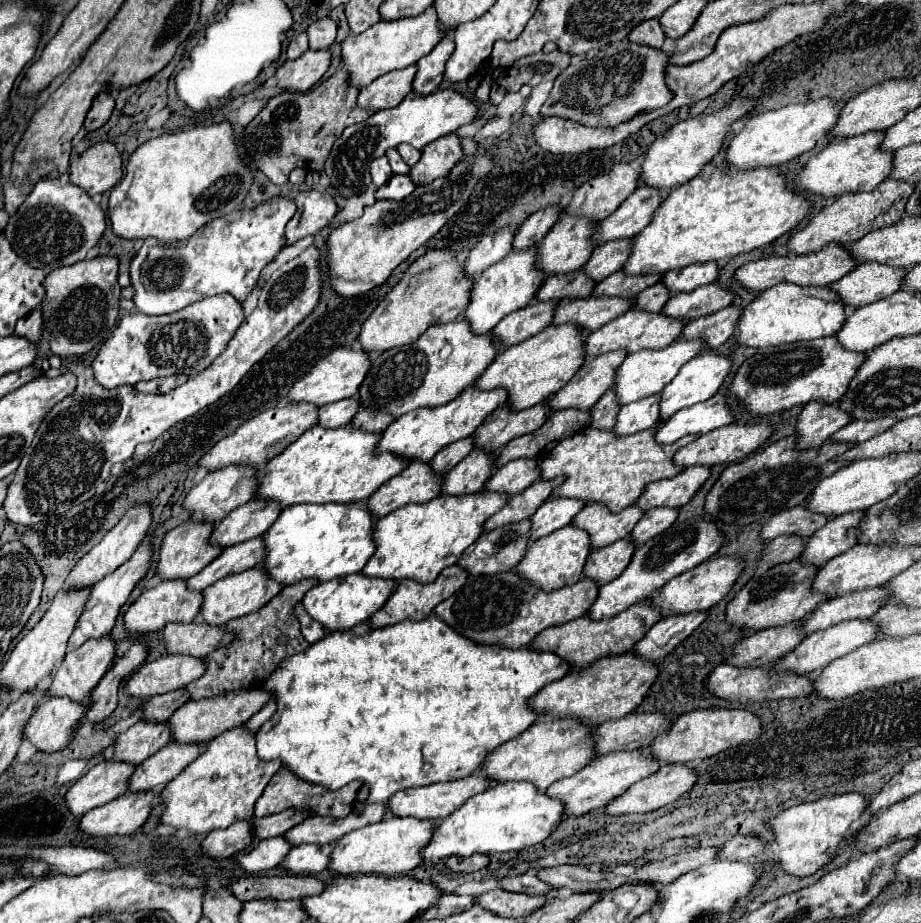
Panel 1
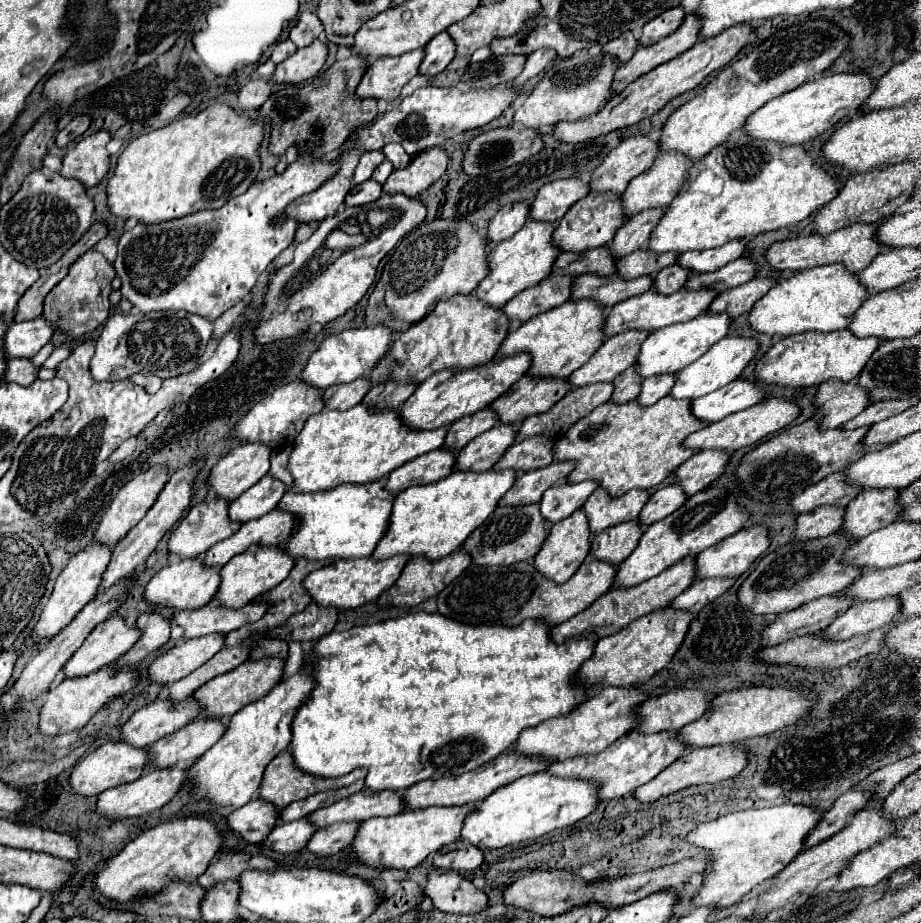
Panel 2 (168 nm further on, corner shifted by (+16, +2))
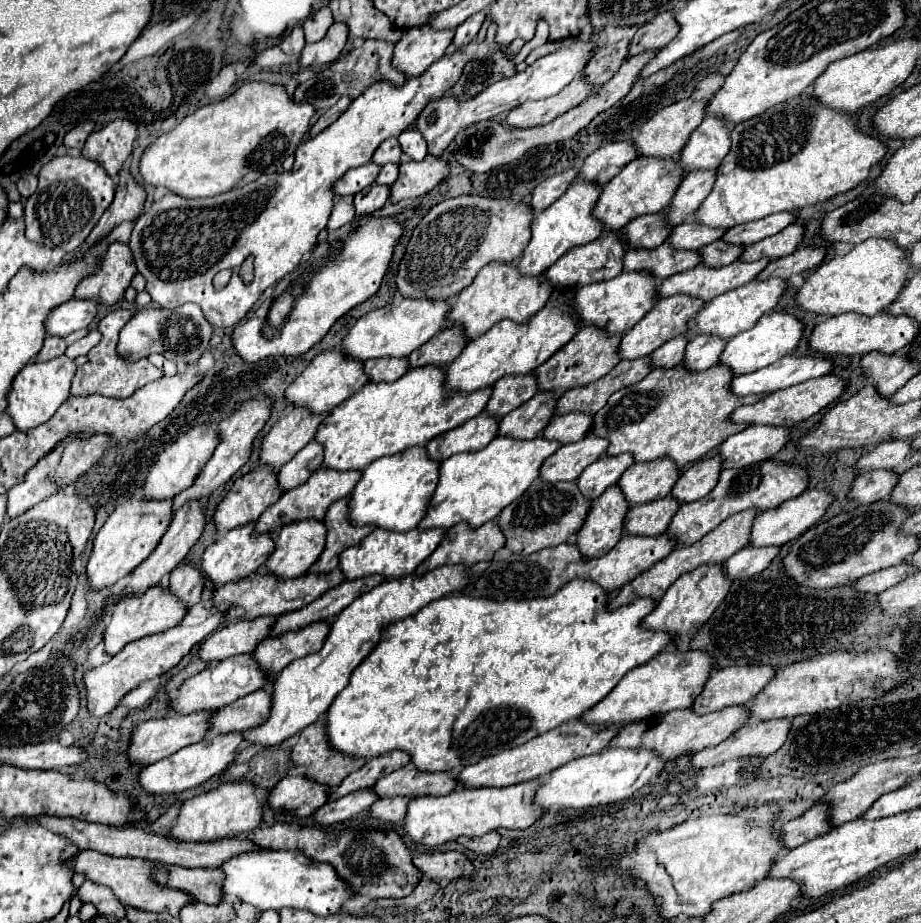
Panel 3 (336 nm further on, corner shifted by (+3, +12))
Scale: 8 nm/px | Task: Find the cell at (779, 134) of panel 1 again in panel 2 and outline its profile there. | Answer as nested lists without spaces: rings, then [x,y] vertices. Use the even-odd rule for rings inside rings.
[[[830,74],[816,80],[810,80],[802,84],[796,90],[790,90],[788,94],[782,94],[756,112],[752,112],[742,130],[746,136],[754,140],[770,140],[784,146],[804,144],[832,128],[838,120],[846,118],[850,112],[854,112],[872,92],[874,82],[866,74]]]

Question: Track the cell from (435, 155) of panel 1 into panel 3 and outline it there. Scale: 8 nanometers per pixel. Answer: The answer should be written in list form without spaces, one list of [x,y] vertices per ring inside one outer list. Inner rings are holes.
[[[431,154],[425,156],[421,162],[401,162],[399,164],[399,178],[391,186],[391,204],[401,200],[415,200],[427,192],[431,192],[445,176],[449,168],[443,158],[433,158]]]

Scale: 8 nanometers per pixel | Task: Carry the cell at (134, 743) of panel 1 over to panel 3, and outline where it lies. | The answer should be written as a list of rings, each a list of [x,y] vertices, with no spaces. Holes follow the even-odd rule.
[[[253,654],[231,656],[231,658],[215,662],[211,668],[205,668],[203,672],[189,678],[181,686],[179,698],[171,700],[171,706],[179,714],[181,712],[189,714],[189,712],[197,712],[197,710],[217,710],[217,708],[223,708],[223,706],[231,704],[237,698],[243,698],[243,696],[247,696],[247,694],[251,694],[259,688],[265,688],[269,682],[271,682],[271,678],[265,676],[265,670],[261,670],[261,666],[253,658]]]

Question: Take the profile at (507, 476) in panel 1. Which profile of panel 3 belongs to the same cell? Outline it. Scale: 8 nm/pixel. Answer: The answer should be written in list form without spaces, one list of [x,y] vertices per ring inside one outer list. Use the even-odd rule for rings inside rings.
[[[569,412],[569,414],[563,414],[563,416],[555,416],[541,436],[559,440],[561,444],[569,444],[569,442],[577,442],[583,436],[587,436],[591,424],[593,424],[591,414]]]

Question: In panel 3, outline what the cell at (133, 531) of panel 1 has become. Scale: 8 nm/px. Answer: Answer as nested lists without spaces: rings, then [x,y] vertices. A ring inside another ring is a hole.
[[[199,424],[193,430],[185,432],[175,444],[171,444],[159,456],[159,460],[151,468],[151,472],[147,476],[147,484],[145,484],[145,498],[165,500],[165,498],[173,498],[179,492],[187,490],[195,482],[195,478],[199,476],[201,468],[207,464],[209,456],[213,456],[217,442],[221,442],[221,436],[213,424]]]

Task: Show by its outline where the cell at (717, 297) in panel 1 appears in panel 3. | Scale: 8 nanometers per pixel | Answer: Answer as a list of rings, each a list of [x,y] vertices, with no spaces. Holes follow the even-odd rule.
[[[791,224],[785,230],[777,232],[775,236],[769,236],[765,240],[759,240],[757,244],[751,244],[745,248],[745,254],[741,256],[741,260],[757,260],[757,258],[781,258],[781,256],[789,256],[797,250],[797,246],[801,244],[805,234],[805,226],[803,224]]]

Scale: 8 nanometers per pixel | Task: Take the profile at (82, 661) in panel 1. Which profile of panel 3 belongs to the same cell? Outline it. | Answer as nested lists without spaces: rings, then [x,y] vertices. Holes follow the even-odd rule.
[[[151,586],[147,588],[143,594],[127,594],[125,598],[121,598],[115,606],[113,606],[113,614],[111,614],[111,622],[105,628],[105,650],[107,654],[117,654],[121,652],[129,642],[135,642],[143,636],[149,634],[157,634],[159,630],[169,630],[173,626],[177,626],[185,614],[187,614],[187,606],[169,592],[169,586]]]

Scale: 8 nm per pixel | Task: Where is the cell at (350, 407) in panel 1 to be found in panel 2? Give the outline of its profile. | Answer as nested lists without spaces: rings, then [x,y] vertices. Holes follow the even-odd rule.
[[[368,378],[354,380],[352,384],[340,384],[336,388],[328,388],[322,392],[322,402],[326,410],[348,410],[362,402],[364,394],[370,390]]]

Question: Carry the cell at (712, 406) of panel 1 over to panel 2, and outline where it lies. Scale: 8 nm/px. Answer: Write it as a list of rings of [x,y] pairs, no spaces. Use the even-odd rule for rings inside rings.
[[[736,380],[724,388],[718,388],[712,394],[692,400],[692,414],[698,420],[718,422],[738,410],[754,406],[764,400],[764,390],[754,380]]]

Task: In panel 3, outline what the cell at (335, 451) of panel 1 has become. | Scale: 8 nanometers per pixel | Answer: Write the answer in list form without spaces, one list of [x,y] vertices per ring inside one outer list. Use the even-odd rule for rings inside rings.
[[[443,366],[411,368],[395,382],[369,382],[357,394],[335,406],[319,426],[315,440],[325,448],[323,466],[335,470],[363,470],[373,460],[393,456],[409,446],[425,446],[439,434],[481,414],[493,388],[475,392],[447,392]]]

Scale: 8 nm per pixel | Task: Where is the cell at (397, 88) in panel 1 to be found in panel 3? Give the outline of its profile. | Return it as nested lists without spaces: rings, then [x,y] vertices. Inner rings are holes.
[[[431,26],[409,28],[403,32],[401,40],[395,46],[393,66],[405,72],[407,76],[417,76],[425,72],[435,60],[445,56],[445,50],[451,46],[455,30],[435,30]]]

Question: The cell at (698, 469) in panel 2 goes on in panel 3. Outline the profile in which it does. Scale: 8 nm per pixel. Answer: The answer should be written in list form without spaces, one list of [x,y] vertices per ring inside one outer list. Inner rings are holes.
[[[749,426],[719,446],[723,468],[763,462],[779,454],[791,440],[791,426]]]

